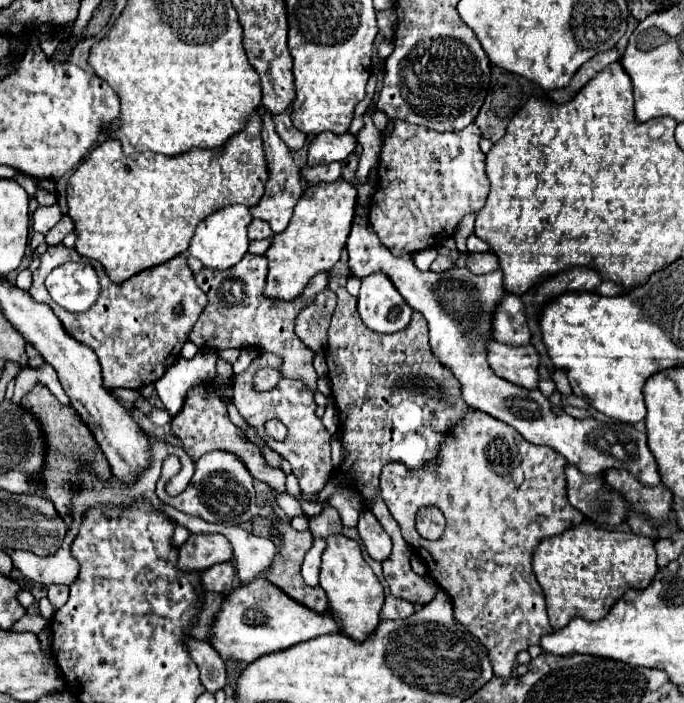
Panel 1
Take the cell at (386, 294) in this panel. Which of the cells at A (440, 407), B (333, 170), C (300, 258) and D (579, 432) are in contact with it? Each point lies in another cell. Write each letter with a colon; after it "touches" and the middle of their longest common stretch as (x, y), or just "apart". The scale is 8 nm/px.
A: touches (377, 331)
B: apart
C: apart
D: touches (393, 286)

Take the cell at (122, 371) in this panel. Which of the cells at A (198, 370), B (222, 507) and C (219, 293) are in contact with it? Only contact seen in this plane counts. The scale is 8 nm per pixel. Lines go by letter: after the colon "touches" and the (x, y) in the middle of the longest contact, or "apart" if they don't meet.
A: touches (165, 371)
B: apart
C: touches (204, 306)

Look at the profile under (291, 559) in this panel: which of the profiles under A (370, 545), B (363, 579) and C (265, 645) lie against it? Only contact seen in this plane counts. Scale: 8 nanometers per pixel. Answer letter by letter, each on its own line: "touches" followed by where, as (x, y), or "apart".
A: apart
B: touches (326, 596)
C: touches (293, 599)

